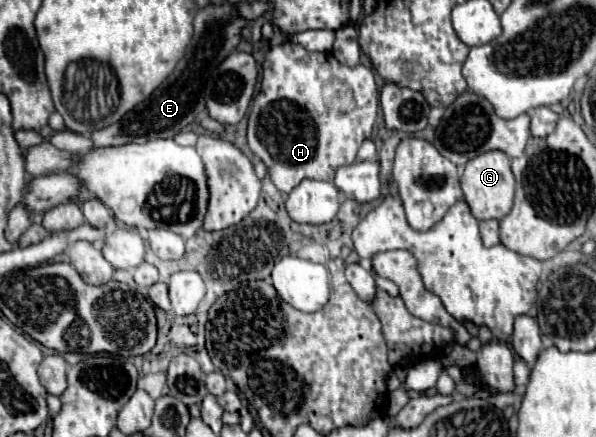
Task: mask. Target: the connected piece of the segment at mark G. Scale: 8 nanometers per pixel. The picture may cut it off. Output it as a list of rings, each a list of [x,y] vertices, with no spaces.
[[[488,151],[482,153],[480,157],[474,157],[472,161],[466,163],[464,175],[460,179],[464,199],[472,209],[472,215],[476,219],[502,219],[510,213],[512,209],[512,199],[514,199],[514,175],[510,171],[510,157],[500,151]]]

